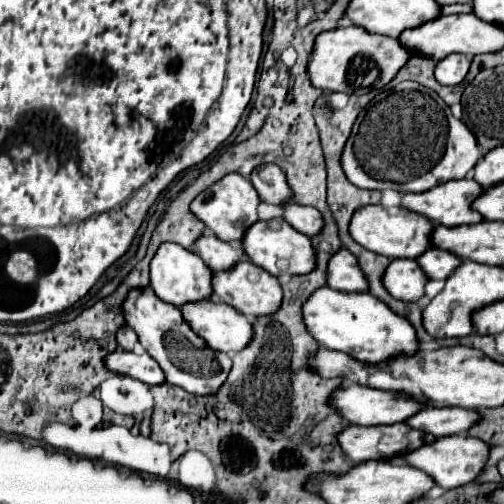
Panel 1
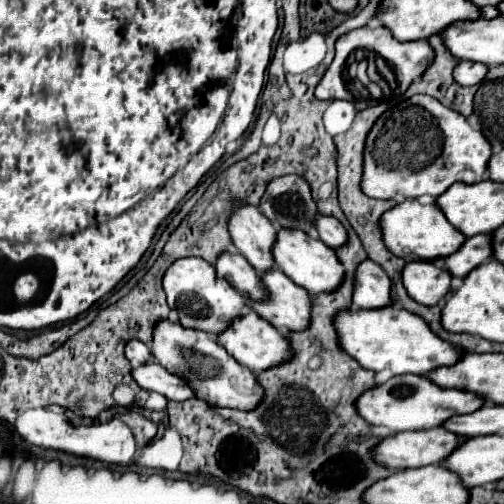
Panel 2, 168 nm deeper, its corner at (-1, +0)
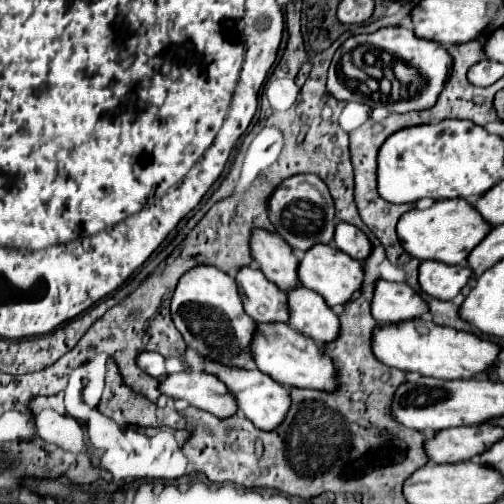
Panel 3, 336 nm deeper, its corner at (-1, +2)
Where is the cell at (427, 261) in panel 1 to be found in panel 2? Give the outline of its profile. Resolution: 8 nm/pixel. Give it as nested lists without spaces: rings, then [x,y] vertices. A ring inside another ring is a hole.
[[[478,234],[478,236],[466,238],[462,248],[458,248],[454,254],[444,258],[444,264],[446,264],[446,270],[450,270],[452,276],[464,278],[472,268],[476,268],[488,256],[492,256],[490,236]]]

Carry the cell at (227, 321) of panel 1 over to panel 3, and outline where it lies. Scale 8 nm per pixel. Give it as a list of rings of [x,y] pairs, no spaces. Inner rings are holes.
[[[258,324],[258,328],[260,330],[254,334],[254,342],[250,348],[260,372],[266,372],[270,378],[274,378],[284,386],[310,388],[322,392],[338,390],[340,382],[338,382],[334,362],[310,338],[292,330],[288,324]]]

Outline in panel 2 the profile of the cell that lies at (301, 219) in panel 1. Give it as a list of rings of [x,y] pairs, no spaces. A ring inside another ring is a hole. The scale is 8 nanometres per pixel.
[[[322,214],[316,216],[314,228],[320,240],[330,248],[338,248],[338,244],[346,242],[346,228],[332,216],[322,216]]]

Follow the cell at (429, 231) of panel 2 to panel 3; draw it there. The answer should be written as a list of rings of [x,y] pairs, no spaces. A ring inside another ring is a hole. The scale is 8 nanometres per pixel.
[[[438,200],[428,210],[410,210],[398,222],[398,238],[404,250],[420,260],[438,260],[444,264],[462,264],[470,252],[486,238],[492,226],[468,200]]]

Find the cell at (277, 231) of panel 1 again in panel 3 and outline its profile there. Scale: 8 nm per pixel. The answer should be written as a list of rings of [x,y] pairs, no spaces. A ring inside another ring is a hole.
[[[322,244],[322,246],[310,248],[304,254],[304,258],[300,262],[300,270],[298,270],[300,284],[304,288],[318,292],[326,300],[328,306],[346,304],[352,298],[356,298],[356,294],[362,288],[362,276],[364,276],[362,262],[352,260],[348,254],[342,254],[342,250],[338,250],[338,246],[334,246],[334,244]]]

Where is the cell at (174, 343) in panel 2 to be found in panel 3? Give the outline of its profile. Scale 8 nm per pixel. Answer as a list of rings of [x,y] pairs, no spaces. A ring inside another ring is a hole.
[[[204,360],[204,366],[206,366],[208,372],[216,374],[218,378],[222,378],[228,384],[228,390],[238,400],[240,412],[256,428],[260,428],[264,432],[272,432],[272,430],[276,430],[284,422],[284,418],[286,418],[286,414],[290,410],[290,392],[286,390],[286,386],[278,384],[268,374],[264,374],[264,372],[260,372],[256,368],[254,370],[222,370],[222,366],[214,366],[212,362],[206,362],[206,360]]]

